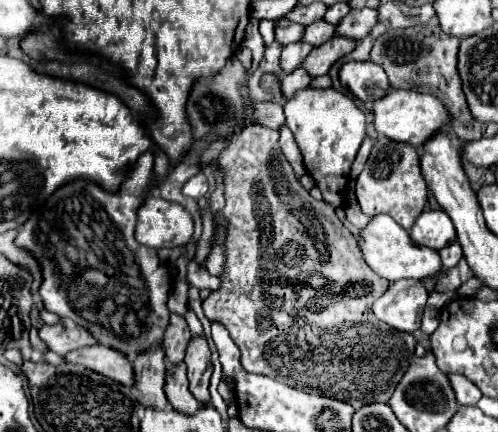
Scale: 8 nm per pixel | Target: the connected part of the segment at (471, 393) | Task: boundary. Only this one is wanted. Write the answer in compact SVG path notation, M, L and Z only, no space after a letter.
M450 375L450 381L452 381L452 387L454 387L454 393L456 393L456 399L460 405L476 405L482 397L480 389L476 389L476 385L472 385L472 381L468 381L466 377L460 377L460 375Z

